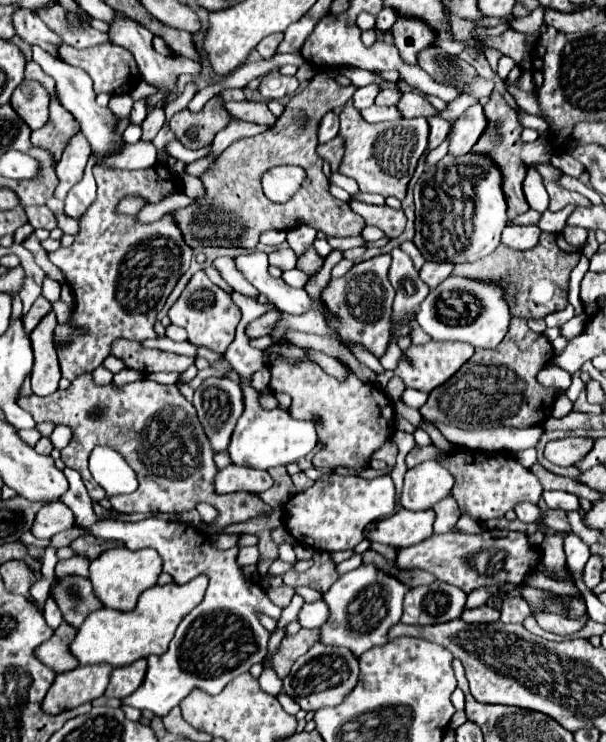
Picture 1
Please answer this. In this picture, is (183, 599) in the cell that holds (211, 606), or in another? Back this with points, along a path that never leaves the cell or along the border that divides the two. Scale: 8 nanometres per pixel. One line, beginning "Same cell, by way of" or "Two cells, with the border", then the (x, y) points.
Two cells, with the border (173, 638), (180, 621), (203, 601), (205, 592), (209, 588), (209, 579), (207, 575), (201, 574), (188, 581), (185, 585), (173, 583)

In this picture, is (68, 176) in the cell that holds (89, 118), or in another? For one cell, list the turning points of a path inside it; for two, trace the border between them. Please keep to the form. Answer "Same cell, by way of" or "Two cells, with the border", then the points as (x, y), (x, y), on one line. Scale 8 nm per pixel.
Two cells, with the border (80, 131), (83, 133), (83, 136), (86, 137), (86, 139), (89, 141), (92, 153)

